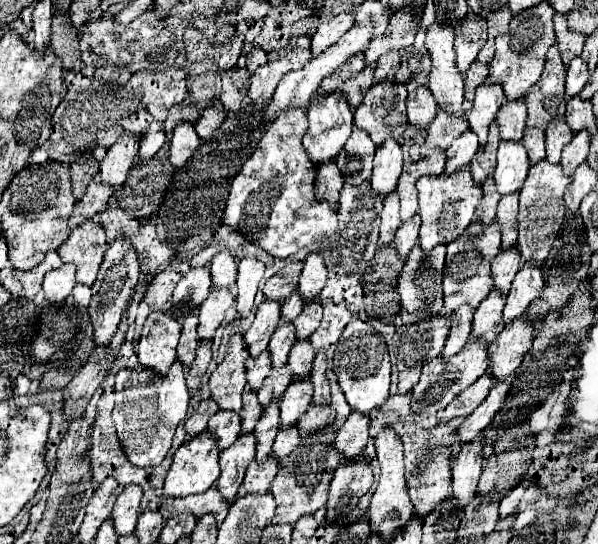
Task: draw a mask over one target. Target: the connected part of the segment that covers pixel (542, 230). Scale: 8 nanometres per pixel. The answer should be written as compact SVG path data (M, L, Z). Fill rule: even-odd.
M547 160L535 164L527 180L519 192L519 240L517 248L521 252L523 262L539 262L543 264L553 242L555 234L559 232L559 226L565 216L565 204L561 196L561 164L549 164Z

